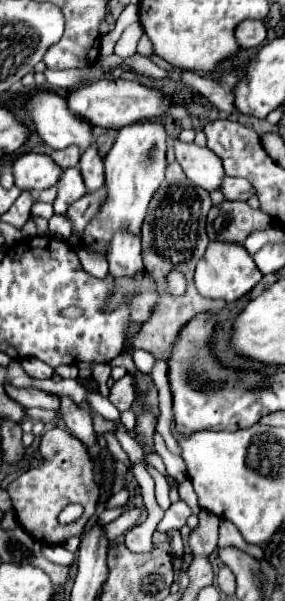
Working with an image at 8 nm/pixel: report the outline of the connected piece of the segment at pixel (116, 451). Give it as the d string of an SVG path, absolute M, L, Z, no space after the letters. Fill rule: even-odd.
M107 432L104 437L107 441L108 451L112 454L112 456L117 461L123 462L126 467L130 469L132 462L130 461L127 453L122 449L121 445L117 441L115 434Z

